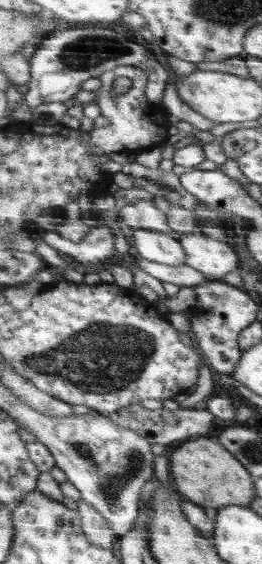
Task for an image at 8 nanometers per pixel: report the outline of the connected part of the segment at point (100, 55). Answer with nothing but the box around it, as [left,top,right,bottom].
[18,26,169,117]

